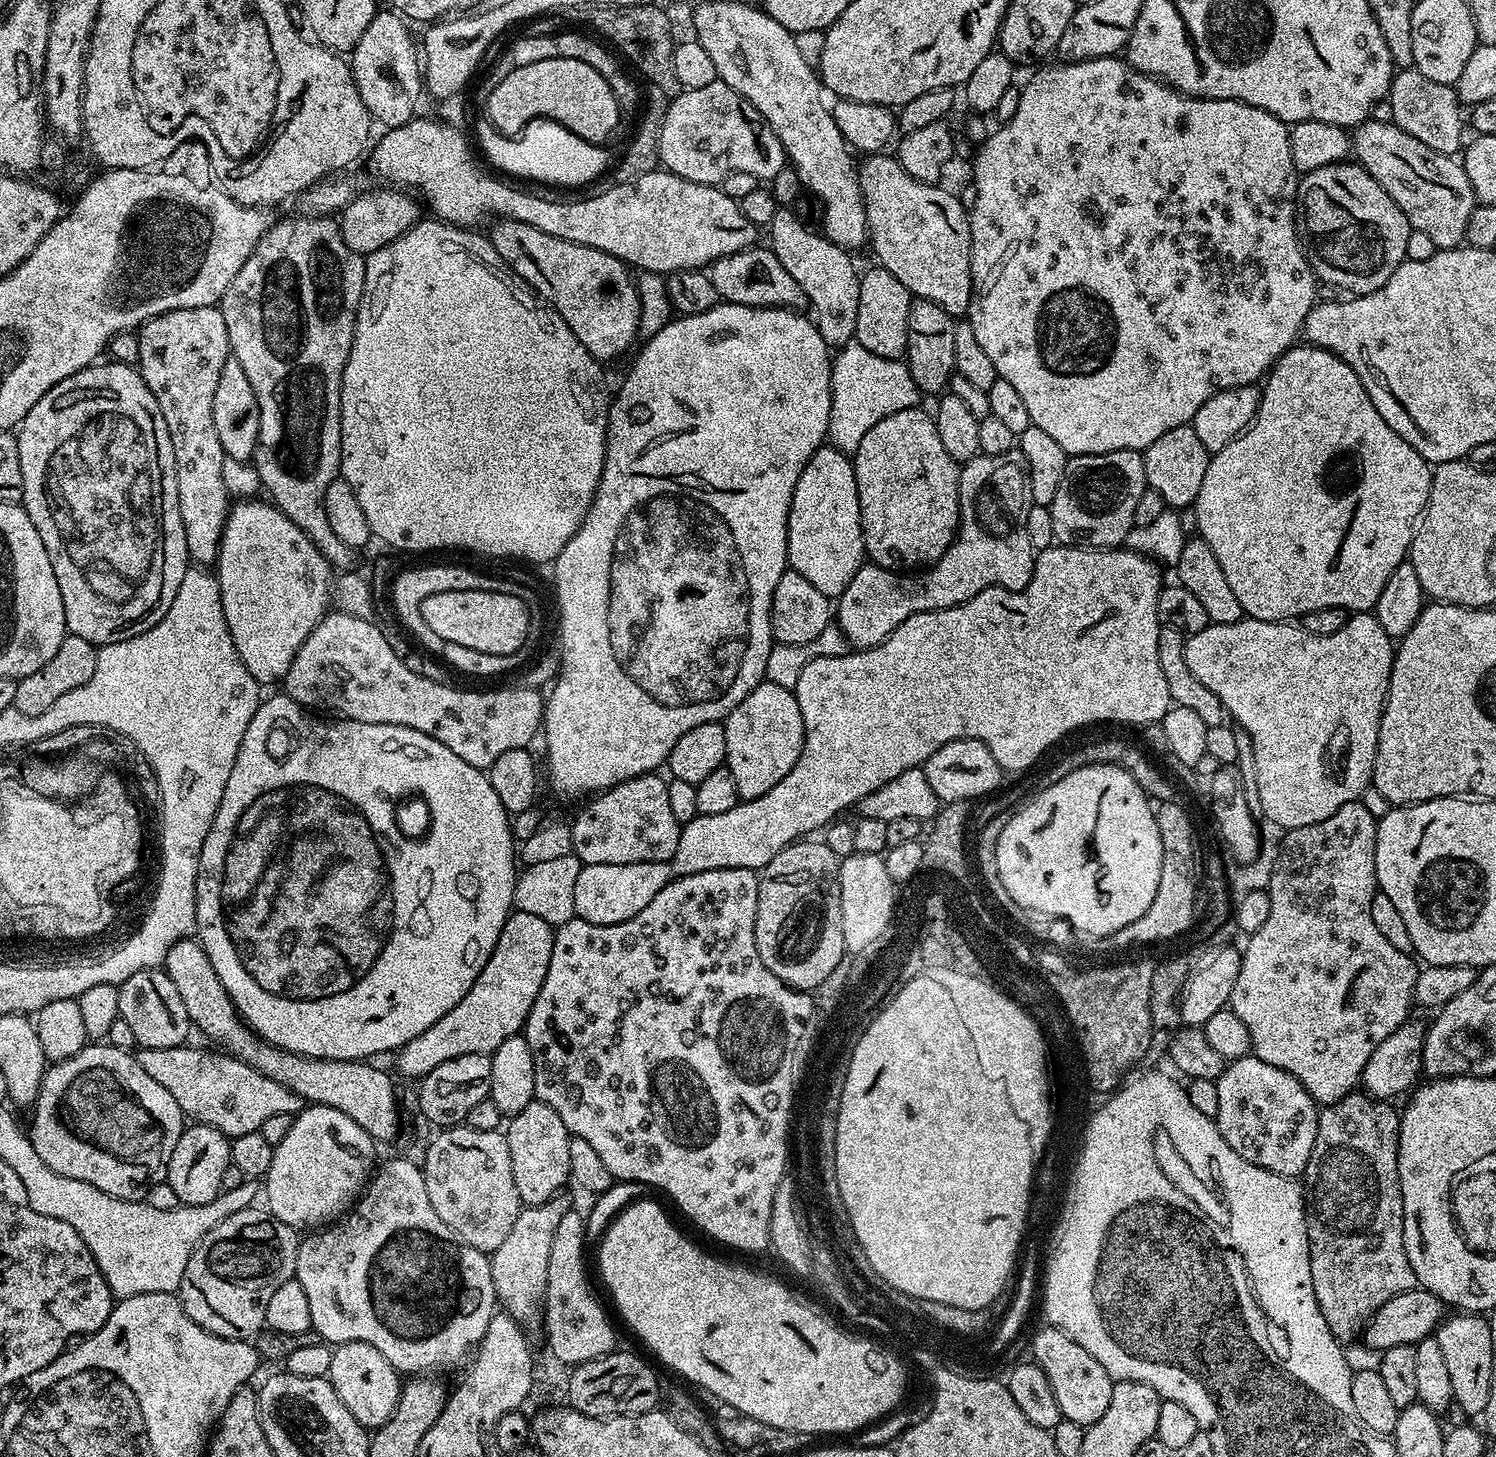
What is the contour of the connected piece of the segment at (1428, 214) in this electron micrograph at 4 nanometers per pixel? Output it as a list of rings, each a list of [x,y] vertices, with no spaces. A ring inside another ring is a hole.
[[[1372,119],[1356,125],[1350,139],[1355,159],[1398,202],[1415,231],[1427,234],[1440,250],[1465,243],[1466,222],[1478,201],[1459,159],[1430,150],[1396,124]]]

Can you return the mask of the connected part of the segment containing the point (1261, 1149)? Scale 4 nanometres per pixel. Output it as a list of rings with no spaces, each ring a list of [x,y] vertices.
[[[1255,1054],[1225,1063],[1223,1074],[1215,1082],[1218,1086],[1218,1114],[1214,1119],[1222,1138],[1238,1150],[1242,1159],[1254,1162],[1254,1166],[1262,1166],[1262,1170],[1270,1170],[1279,1176],[1303,1177],[1310,1150],[1314,1150],[1320,1113],[1302,1082],[1298,1082],[1294,1074],[1270,1066],[1270,1062],[1262,1062],[1262,1058]]]

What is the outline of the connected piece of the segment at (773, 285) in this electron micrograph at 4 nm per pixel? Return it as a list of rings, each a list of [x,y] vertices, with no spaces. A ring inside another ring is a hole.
[[[768,246],[743,248],[729,256],[715,260],[707,269],[710,282],[714,282],[714,290],[718,290],[721,301],[742,306],[758,306],[759,308],[790,308],[793,310],[805,303],[805,296],[793,275],[778,262]]]

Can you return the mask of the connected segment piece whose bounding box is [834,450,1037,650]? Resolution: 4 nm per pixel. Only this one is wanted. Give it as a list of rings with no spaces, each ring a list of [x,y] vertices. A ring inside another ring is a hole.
[[[1013,450],[993,456],[981,454],[967,461],[960,470],[960,527],[956,530],[956,539],[938,563],[919,574],[905,574],[865,562],[860,565],[858,574],[850,578],[850,586],[846,586],[844,593],[835,601],[834,620],[849,645],[856,650],[878,646],[891,632],[898,630],[906,618],[919,612],[941,612],[944,608],[953,608],[987,588],[1021,592],[1030,582],[1037,558],[1030,534],[1026,534],[1026,518],[1032,505],[1028,467],[1021,452]]]

